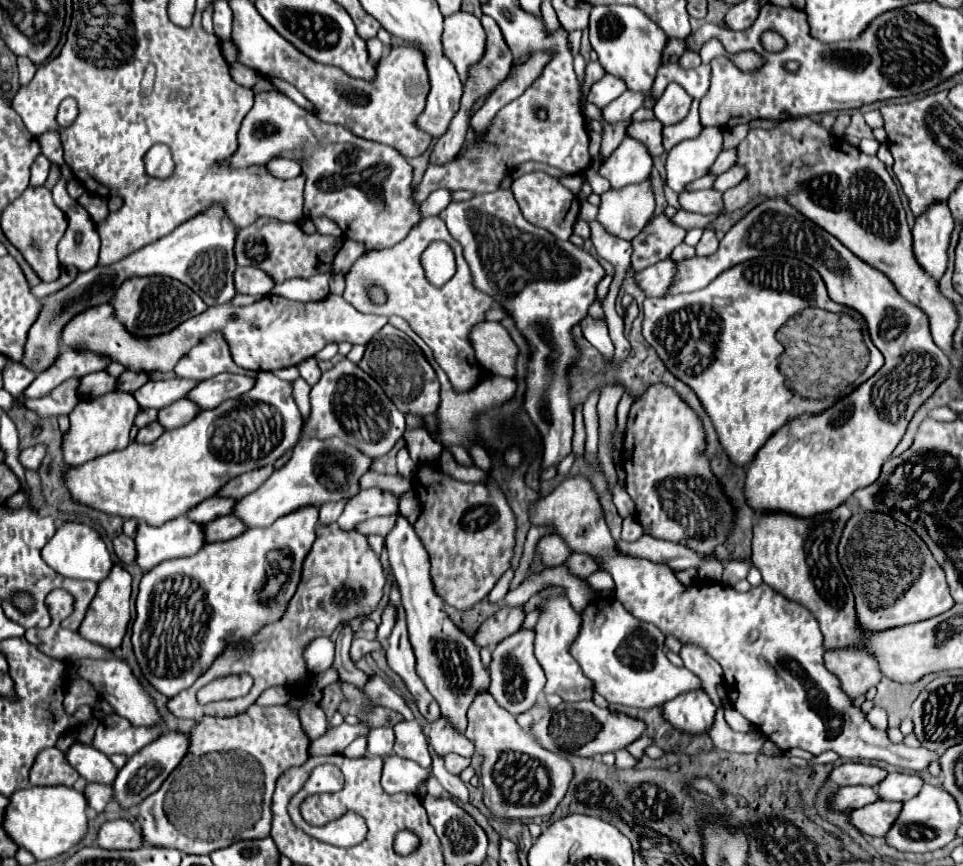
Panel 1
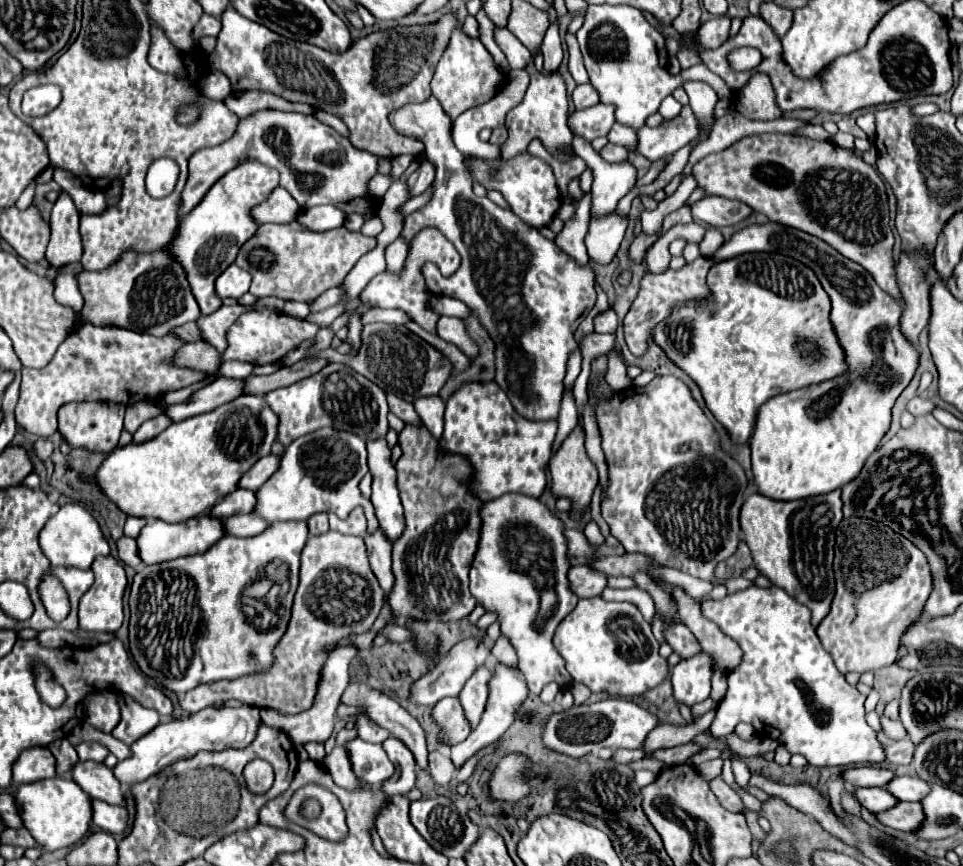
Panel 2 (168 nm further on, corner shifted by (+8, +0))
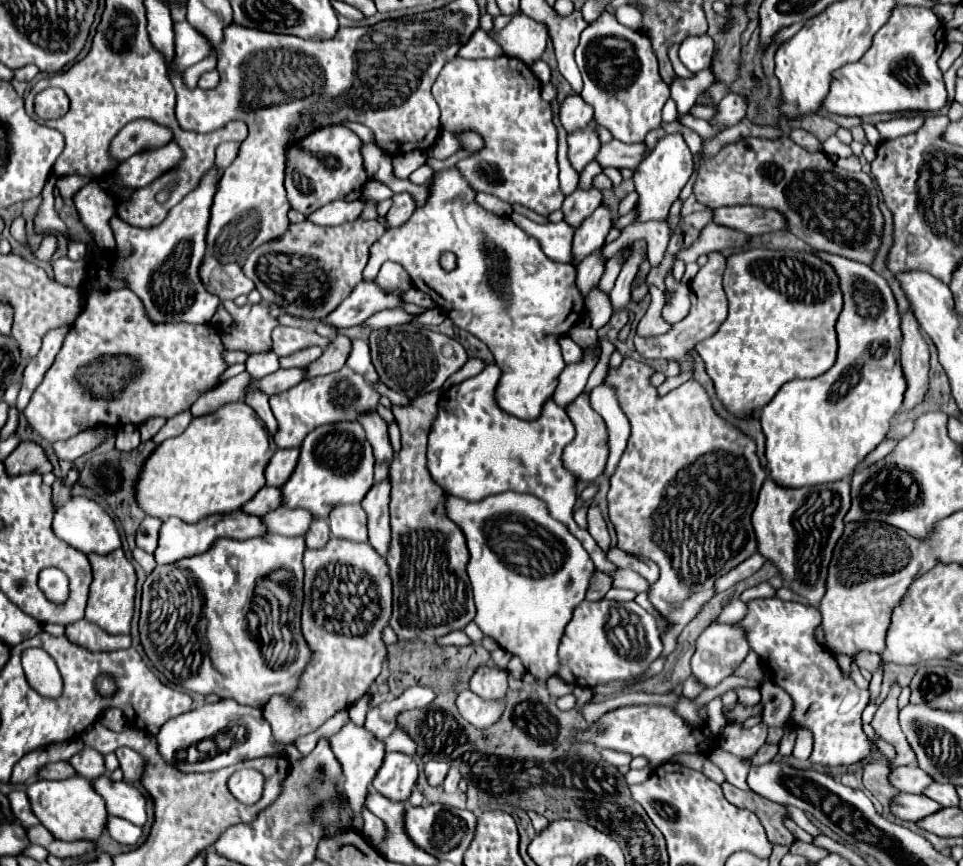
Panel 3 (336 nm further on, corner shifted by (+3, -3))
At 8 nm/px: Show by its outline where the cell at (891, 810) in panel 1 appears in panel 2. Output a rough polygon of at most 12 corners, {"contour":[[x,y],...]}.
{"contour":[[899,802],[873,816],[883,826],[903,832],[923,822],[917,802]]}

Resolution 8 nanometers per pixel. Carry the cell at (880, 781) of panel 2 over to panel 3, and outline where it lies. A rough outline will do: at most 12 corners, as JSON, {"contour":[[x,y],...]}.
{"contour":[[916,764],[896,767],[890,783],[904,793],[922,793],[934,783]]}

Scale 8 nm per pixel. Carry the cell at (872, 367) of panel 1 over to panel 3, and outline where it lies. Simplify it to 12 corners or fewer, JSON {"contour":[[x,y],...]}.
{"contour":[[728,257],[728,317],[696,345],[748,417],[834,365],[830,263]]}

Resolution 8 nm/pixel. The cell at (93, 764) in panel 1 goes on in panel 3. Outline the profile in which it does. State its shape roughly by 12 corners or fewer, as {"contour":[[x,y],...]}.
{"contour":[[100,777],[94,789],[110,815],[138,827],[148,821],[146,797],[134,785]]}

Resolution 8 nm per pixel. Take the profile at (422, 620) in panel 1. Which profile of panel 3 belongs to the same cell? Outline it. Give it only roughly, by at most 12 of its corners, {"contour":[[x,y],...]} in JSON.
{"contour":[[376,411],[358,423],[378,463],[390,465],[394,449],[388,425]]}

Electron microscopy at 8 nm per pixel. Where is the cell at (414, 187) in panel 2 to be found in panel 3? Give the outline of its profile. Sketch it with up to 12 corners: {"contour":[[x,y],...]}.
{"contour":[[408,193],[392,197],[386,227],[400,227],[414,213],[414,199]]}

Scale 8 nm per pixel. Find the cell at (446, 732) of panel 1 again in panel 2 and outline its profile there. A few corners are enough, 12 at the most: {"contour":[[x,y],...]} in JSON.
{"contour":[[457,698],[439,700],[431,718],[445,746],[471,732]]}

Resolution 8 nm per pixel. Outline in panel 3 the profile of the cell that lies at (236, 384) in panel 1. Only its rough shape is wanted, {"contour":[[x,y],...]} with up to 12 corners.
{"contour":[[338,333],[308,365],[308,377],[340,371],[352,339]]}

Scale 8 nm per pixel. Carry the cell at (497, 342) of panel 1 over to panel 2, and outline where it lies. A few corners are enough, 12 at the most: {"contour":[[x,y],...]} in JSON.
{"contour":[[443,316],[437,334],[461,348],[469,360],[479,356],[479,344],[463,320]]}

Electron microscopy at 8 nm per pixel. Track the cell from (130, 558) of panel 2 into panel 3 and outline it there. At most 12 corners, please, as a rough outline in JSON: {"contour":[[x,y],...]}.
{"contour":[[134,549],[134,559],[146,573],[152,573],[156,561],[142,549]]}

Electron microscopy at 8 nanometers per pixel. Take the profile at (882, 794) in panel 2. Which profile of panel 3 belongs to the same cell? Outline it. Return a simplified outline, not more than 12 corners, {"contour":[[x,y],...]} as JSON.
{"contour":[[900,793],[892,813],[906,821],[918,821],[942,805],[926,795]]}

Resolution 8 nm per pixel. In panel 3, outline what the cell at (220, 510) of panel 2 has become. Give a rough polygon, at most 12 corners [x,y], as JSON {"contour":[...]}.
{"contour":[[262,487],[242,511],[266,515],[282,505],[280,487]]}

